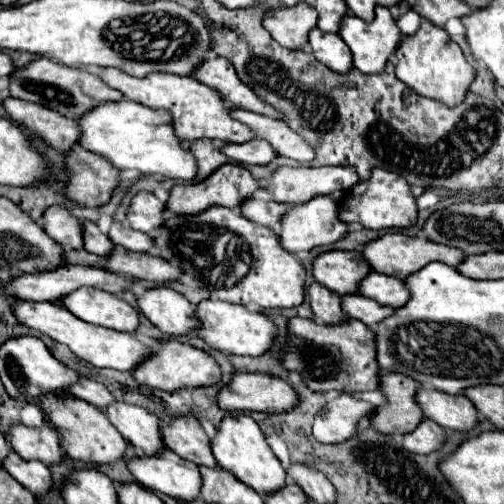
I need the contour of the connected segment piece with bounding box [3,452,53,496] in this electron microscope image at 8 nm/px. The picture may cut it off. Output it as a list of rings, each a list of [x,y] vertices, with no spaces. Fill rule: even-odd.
[[[11,452],[11,456],[7,456],[3,468],[19,482],[23,484],[29,492],[37,494],[37,496],[45,496],[51,490],[51,472],[45,464],[41,462],[27,462],[21,460],[21,456],[17,456],[15,452]]]

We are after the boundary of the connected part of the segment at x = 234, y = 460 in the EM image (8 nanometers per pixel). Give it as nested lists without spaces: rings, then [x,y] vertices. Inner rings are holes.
[[[225,416],[217,430],[219,432],[211,440],[211,446],[213,446],[213,456],[217,458],[221,468],[231,472],[243,484],[251,486],[261,496],[267,496],[269,492],[275,492],[277,488],[285,486],[287,472],[281,466],[279,458],[273,454],[271,446],[267,444],[265,434],[261,432],[259,424],[253,418],[249,418],[249,416]]]

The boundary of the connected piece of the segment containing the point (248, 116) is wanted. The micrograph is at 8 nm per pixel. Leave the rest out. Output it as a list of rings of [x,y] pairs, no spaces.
[[[233,108],[229,114],[235,120],[245,122],[257,138],[267,140],[277,154],[293,158],[297,162],[313,160],[313,148],[305,144],[305,140],[297,136],[287,124],[283,124],[283,120],[269,118],[263,114],[253,114],[249,110],[239,110],[239,108]]]

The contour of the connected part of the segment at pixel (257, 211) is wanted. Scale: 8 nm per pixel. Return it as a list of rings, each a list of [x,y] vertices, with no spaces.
[[[260,189],[254,196],[241,202],[239,212],[247,220],[251,220],[259,226],[267,226],[267,228],[277,230],[281,214],[285,214],[289,208],[291,208],[291,204],[279,204],[267,191]]]

